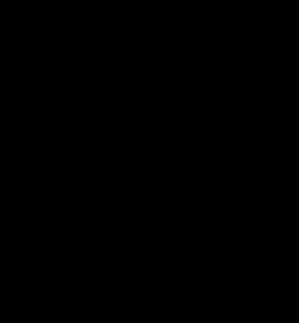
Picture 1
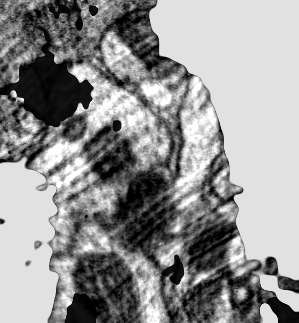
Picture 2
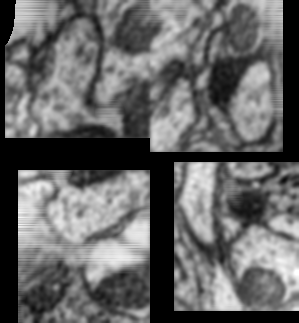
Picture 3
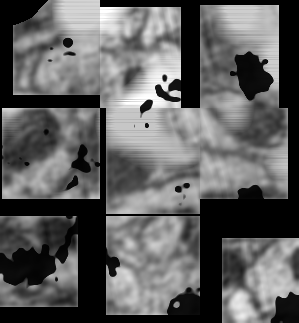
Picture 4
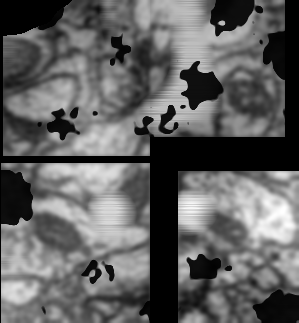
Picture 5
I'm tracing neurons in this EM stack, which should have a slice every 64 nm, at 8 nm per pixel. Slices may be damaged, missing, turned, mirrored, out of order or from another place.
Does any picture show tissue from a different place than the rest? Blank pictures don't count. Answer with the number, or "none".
none

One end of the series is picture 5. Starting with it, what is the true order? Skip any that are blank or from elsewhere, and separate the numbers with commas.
5, 3, 4, 2

